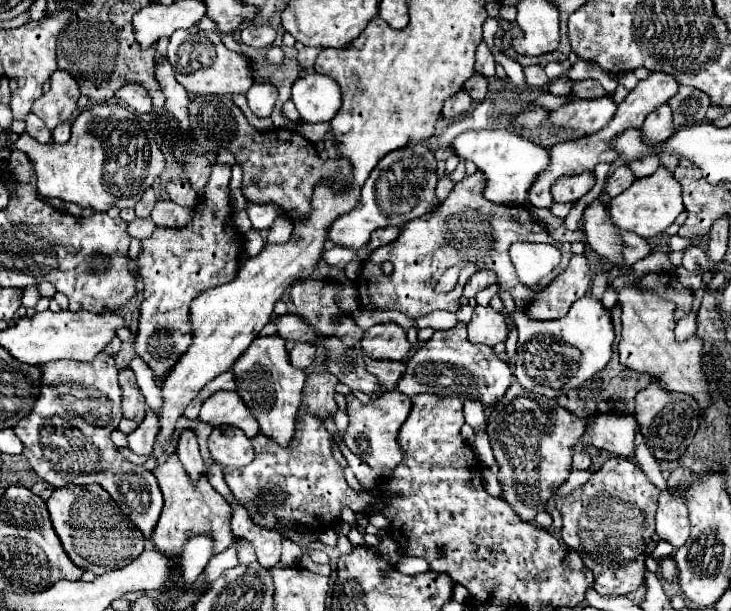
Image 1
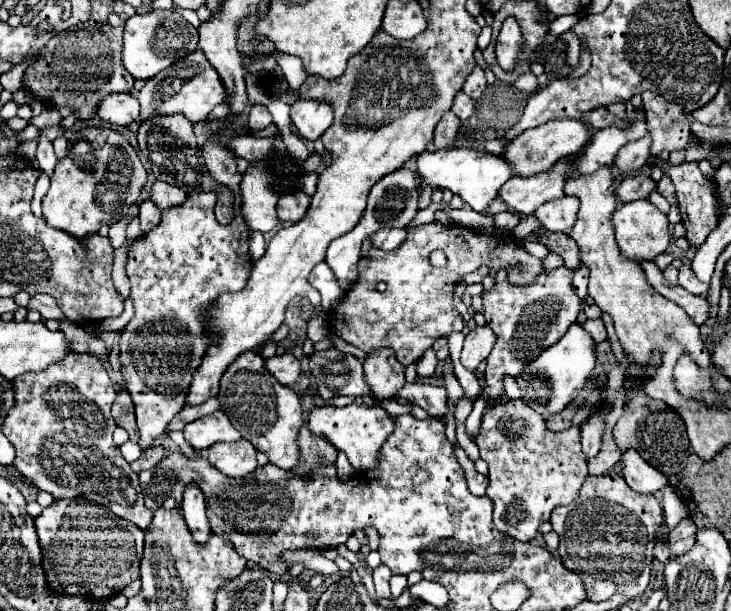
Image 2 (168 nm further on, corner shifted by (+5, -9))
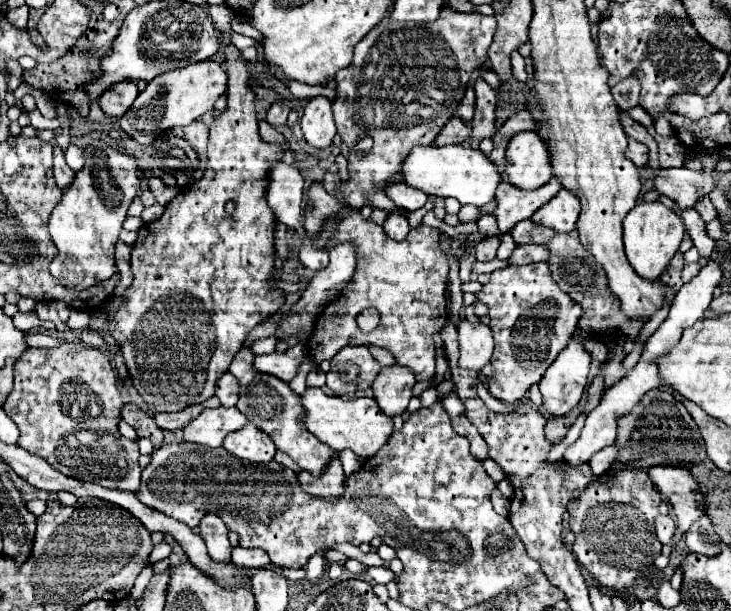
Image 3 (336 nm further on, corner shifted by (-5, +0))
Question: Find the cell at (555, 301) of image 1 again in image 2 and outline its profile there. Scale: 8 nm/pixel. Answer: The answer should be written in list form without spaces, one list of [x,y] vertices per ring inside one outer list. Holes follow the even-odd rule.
[[[558,267],[554,271],[544,271],[540,277],[536,277],[536,281],[532,281],[532,285],[516,287],[516,285],[510,285],[508,283],[508,277],[498,279],[498,275],[496,275],[494,287],[490,291],[484,291],[482,293],[482,313],[486,317],[486,325],[496,335],[496,345],[494,345],[492,353],[488,355],[488,359],[486,359],[486,373],[484,373],[486,385],[480,391],[480,395],[478,395],[478,401],[482,401],[484,407],[488,403],[500,401],[506,395],[506,391],[504,391],[504,377],[518,379],[528,363],[532,363],[544,349],[548,349],[550,345],[554,345],[570,329],[570,325],[576,323],[578,313],[582,309],[582,301],[574,293],[572,277],[574,277],[574,271],[572,269]]]

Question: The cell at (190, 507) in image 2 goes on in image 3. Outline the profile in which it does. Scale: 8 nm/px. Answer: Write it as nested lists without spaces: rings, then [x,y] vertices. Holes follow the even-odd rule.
[[[204,514],[200,520],[200,536],[208,546],[208,554],[216,562],[230,562],[232,546],[228,542],[228,530],[218,514]]]

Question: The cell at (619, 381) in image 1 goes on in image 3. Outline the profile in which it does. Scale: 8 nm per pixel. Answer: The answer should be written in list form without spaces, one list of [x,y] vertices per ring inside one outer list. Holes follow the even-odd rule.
[[[566,414],[566,416],[554,416],[546,424],[546,438],[552,444],[556,444],[556,442],[560,442],[566,436],[568,428],[570,428],[570,414]]]

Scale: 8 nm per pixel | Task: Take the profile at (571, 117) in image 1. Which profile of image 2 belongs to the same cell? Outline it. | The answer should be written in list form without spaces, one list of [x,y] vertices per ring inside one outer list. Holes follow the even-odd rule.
[[[560,119],[560,121],[548,121],[546,125],[528,129],[524,133],[520,133],[504,151],[504,159],[512,165],[514,175],[520,177],[530,177],[530,175],[538,175],[538,173],[546,173],[548,169],[552,169],[552,165],[556,165],[556,161],[576,153],[578,149],[582,149],[582,145],[588,139],[588,127],[584,121],[576,121],[576,119]]]

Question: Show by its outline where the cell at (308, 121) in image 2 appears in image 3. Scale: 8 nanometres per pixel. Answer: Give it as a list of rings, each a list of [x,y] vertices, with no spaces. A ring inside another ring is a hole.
[[[316,96],[306,102],[300,118],[300,126],[308,144],[326,148],[336,136],[336,124],[332,116],[332,104],[324,96]]]

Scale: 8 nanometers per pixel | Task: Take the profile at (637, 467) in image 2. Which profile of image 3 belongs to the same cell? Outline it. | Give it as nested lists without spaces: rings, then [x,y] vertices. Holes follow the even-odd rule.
[[[674,466],[648,468],[648,476],[674,506],[678,532],[686,534],[692,522],[704,514],[704,500],[698,494],[698,482],[686,468]]]

